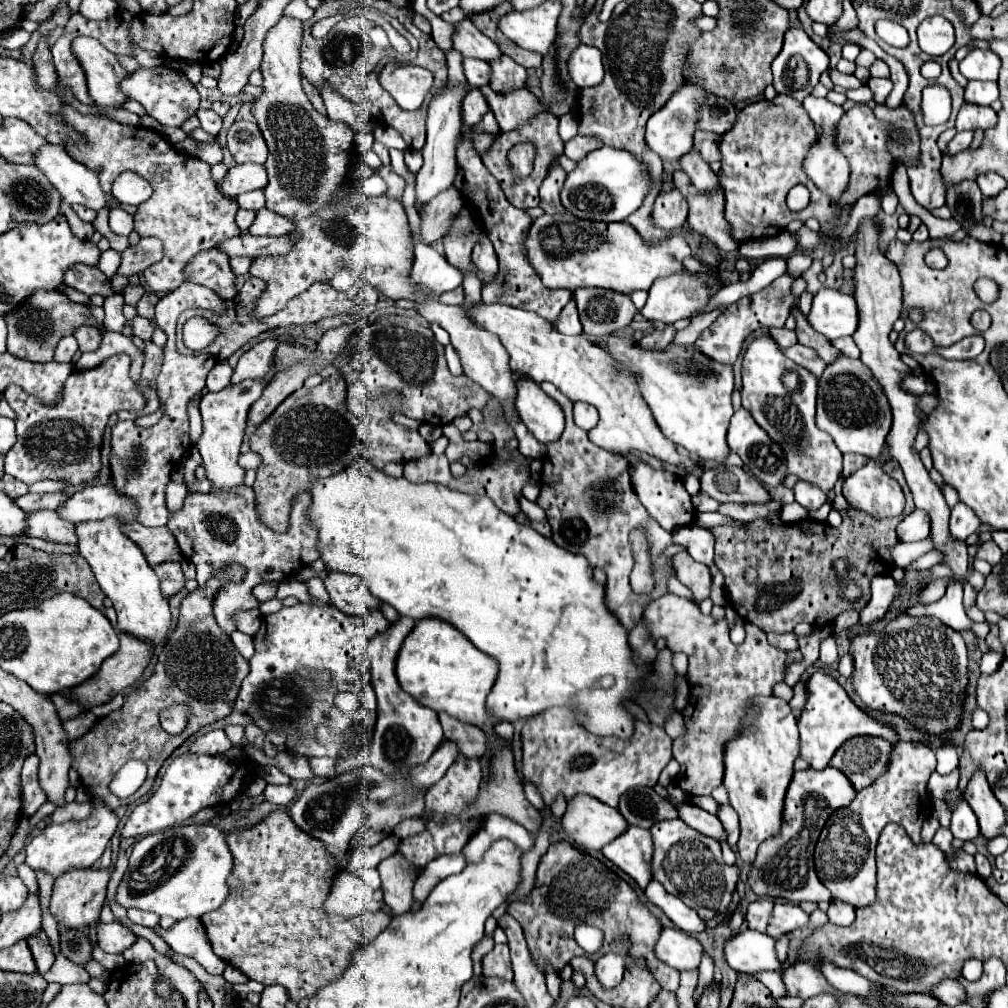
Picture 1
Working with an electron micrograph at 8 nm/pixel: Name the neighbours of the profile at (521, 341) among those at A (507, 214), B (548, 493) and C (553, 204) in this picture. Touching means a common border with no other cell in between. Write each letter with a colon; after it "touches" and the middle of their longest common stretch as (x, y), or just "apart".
A: touches (521, 308)
B: touches (558, 390)
C: apart

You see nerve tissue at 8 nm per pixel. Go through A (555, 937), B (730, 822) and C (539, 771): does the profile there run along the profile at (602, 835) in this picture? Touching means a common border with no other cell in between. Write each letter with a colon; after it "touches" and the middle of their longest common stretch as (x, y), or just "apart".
A: touches (575, 845)
B: apart
C: touches (594, 798)

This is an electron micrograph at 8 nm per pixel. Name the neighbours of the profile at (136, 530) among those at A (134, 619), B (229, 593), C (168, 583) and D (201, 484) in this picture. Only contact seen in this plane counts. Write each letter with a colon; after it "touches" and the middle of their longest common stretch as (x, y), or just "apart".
A: touches (137, 545)
B: touches (176, 541)
C: touches (164, 561)
D: apart

